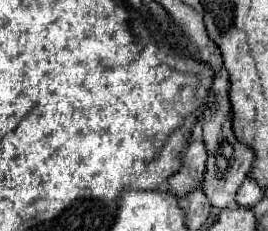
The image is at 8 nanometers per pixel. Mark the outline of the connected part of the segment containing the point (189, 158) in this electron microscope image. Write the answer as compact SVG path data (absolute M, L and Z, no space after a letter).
M190 139L186 145L186 151L182 153L182 167L168 179L168 189L174 195L186 195L186 191L192 191L198 181L204 175L206 167L206 147L200 139Z

